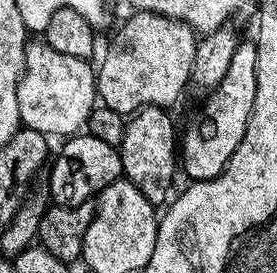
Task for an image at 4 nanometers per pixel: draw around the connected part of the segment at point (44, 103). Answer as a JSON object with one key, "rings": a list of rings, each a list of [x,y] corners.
{"rings":[[[43,41],[29,42],[26,49],[24,72],[18,85],[18,113],[23,126],[34,129],[45,137],[53,137],[52,135],[71,137],[87,128],[88,118],[97,103],[96,71],[89,60],[70,57],[66,53],[58,53],[58,49],[50,49],[50,45]]]}

